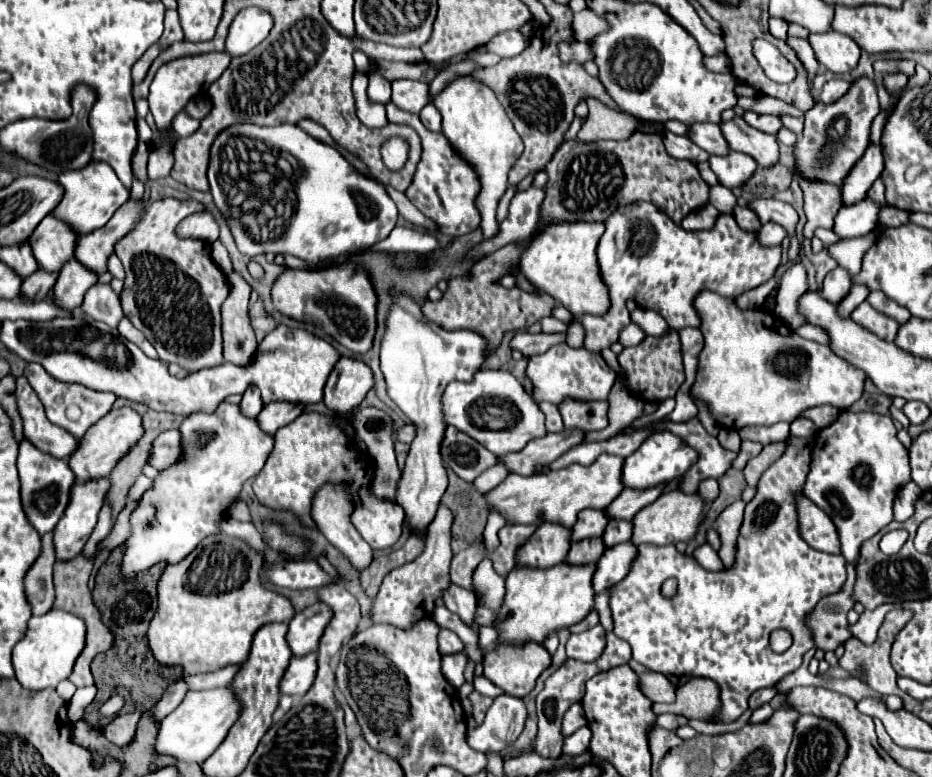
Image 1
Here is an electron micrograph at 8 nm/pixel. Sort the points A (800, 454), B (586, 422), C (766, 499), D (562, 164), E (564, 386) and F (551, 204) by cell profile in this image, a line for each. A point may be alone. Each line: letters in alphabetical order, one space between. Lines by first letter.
A C
B
D F
E

